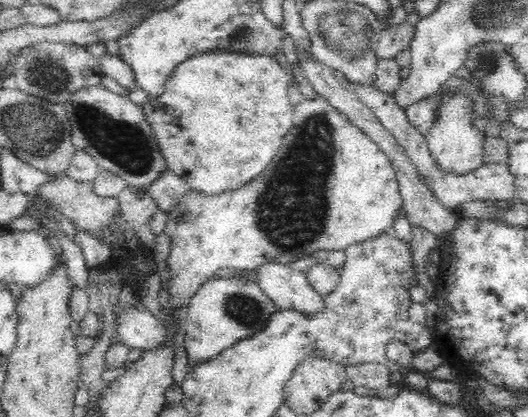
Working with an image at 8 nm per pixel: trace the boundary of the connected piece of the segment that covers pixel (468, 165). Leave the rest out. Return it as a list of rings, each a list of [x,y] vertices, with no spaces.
[[[460,94],[452,95],[451,99],[444,100],[436,126],[425,136],[429,145],[429,154],[444,178],[445,176],[468,176],[485,164],[484,137],[470,122],[471,119],[475,119],[470,108],[470,100]]]

